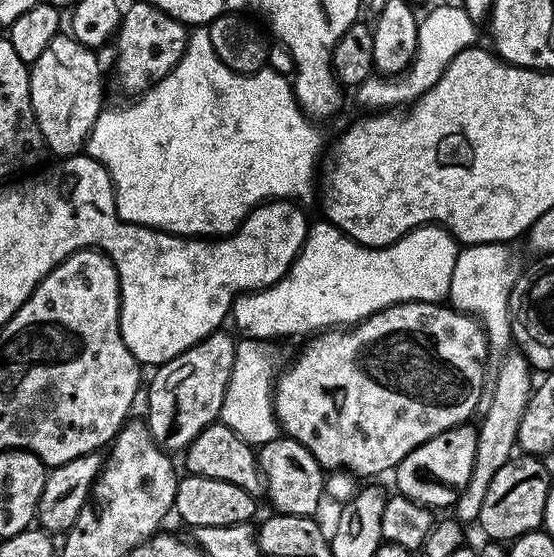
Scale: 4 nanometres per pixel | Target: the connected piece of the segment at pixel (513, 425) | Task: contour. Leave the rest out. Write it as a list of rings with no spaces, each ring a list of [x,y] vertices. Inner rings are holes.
[[[509,352],[499,364],[498,380],[495,383],[494,396],[488,399],[484,407],[485,419],[477,426],[477,448],[475,450],[475,468],[471,470],[471,480],[467,480],[467,488],[457,497],[455,517],[462,524],[477,522],[479,508],[483,508],[483,499],[487,497],[487,487],[495,477],[495,472],[503,468],[518,449],[517,436],[519,424],[523,420],[523,412],[529,406],[529,397],[535,389],[534,371],[524,354]],[[489,405],[489,407],[487,407]]]

